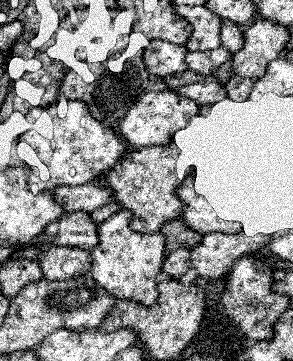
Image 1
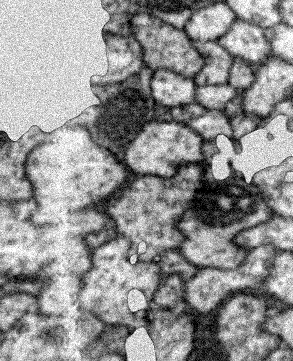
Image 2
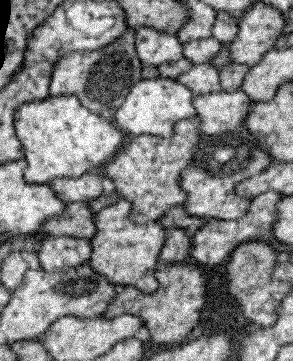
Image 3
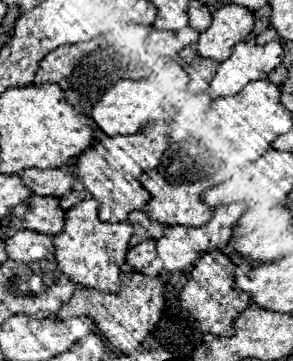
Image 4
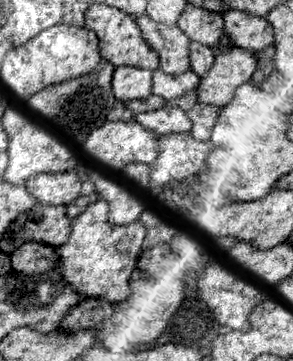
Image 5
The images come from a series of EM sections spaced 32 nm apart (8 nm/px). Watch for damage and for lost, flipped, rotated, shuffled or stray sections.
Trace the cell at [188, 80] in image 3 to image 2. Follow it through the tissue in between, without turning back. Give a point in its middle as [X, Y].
[215, 124]

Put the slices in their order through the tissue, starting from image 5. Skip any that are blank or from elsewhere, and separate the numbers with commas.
5, 4, 1, 2, 3

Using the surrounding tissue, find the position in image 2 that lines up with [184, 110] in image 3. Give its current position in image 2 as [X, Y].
[194, 153]

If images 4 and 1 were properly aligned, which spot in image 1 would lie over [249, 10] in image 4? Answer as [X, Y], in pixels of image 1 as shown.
[279, 27]

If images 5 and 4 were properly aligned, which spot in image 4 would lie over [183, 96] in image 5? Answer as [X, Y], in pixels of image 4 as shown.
[178, 52]

